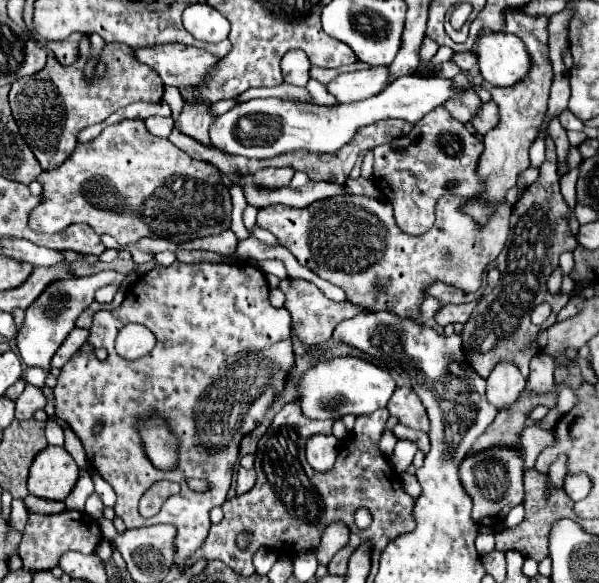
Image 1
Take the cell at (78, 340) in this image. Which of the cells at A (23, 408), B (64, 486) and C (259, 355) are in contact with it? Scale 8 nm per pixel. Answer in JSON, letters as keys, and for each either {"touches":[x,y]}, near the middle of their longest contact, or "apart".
{"A":"apart","B":"apart","C":{"touches":[70,358]}}

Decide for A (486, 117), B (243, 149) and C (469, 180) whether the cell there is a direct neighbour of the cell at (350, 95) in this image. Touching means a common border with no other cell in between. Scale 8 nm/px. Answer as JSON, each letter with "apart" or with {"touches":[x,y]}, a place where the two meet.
{"A":"apart","B":{"touches":[364,99]},"C":"apart"}

